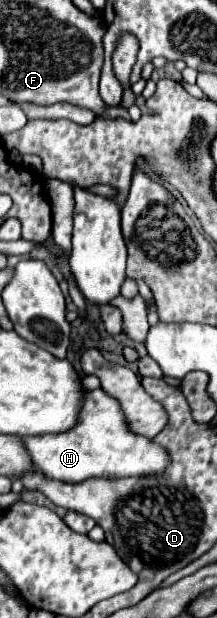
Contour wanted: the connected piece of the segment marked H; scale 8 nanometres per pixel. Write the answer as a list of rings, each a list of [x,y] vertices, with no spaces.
[[[88,390],[84,406],[80,410],[80,422],[64,434],[26,436],[22,438],[36,468],[58,482],[82,482],[90,478],[130,478],[130,476],[154,476],[162,474],[170,466],[170,454],[154,444],[152,438],[130,432],[122,406],[114,396],[104,390]]]

